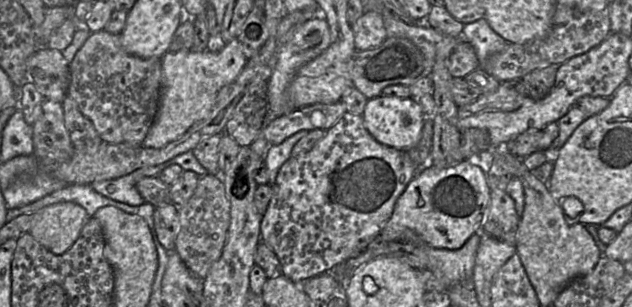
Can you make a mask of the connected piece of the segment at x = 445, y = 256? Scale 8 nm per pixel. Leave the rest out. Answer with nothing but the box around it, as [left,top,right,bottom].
[419,233,480,286]

